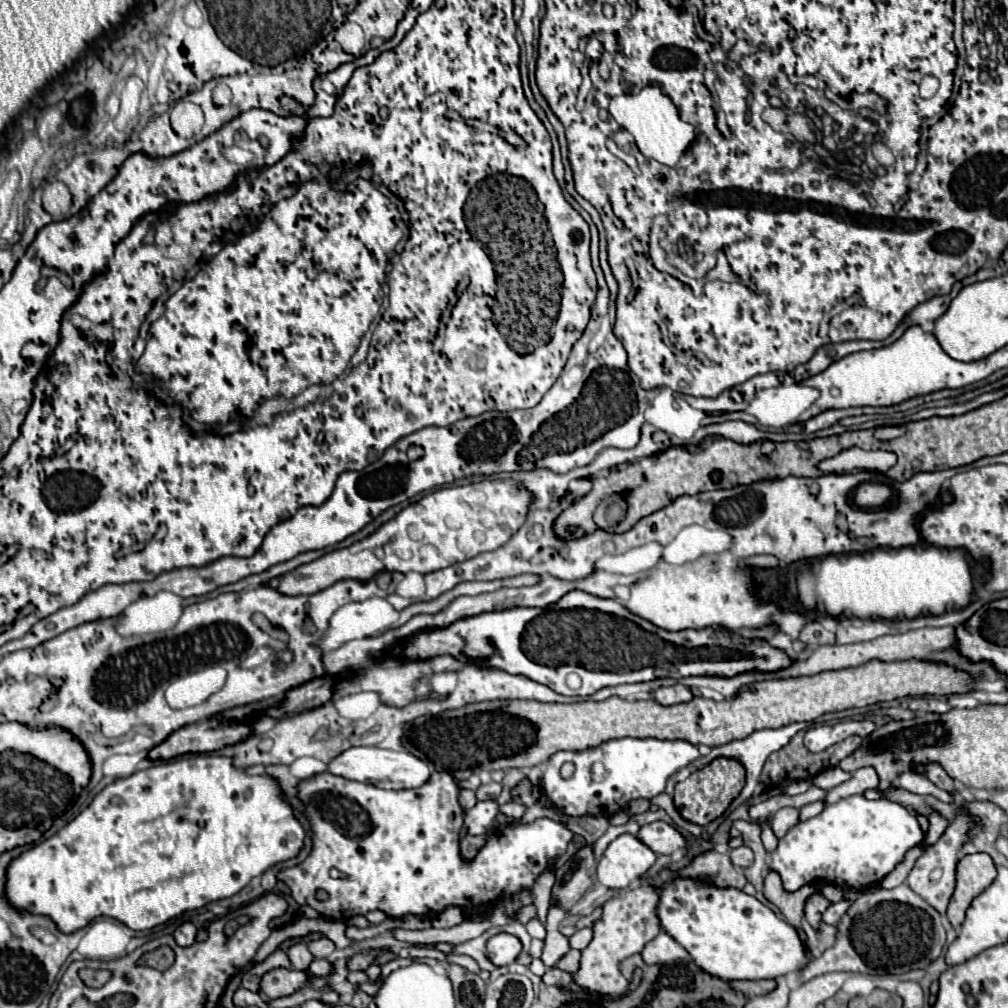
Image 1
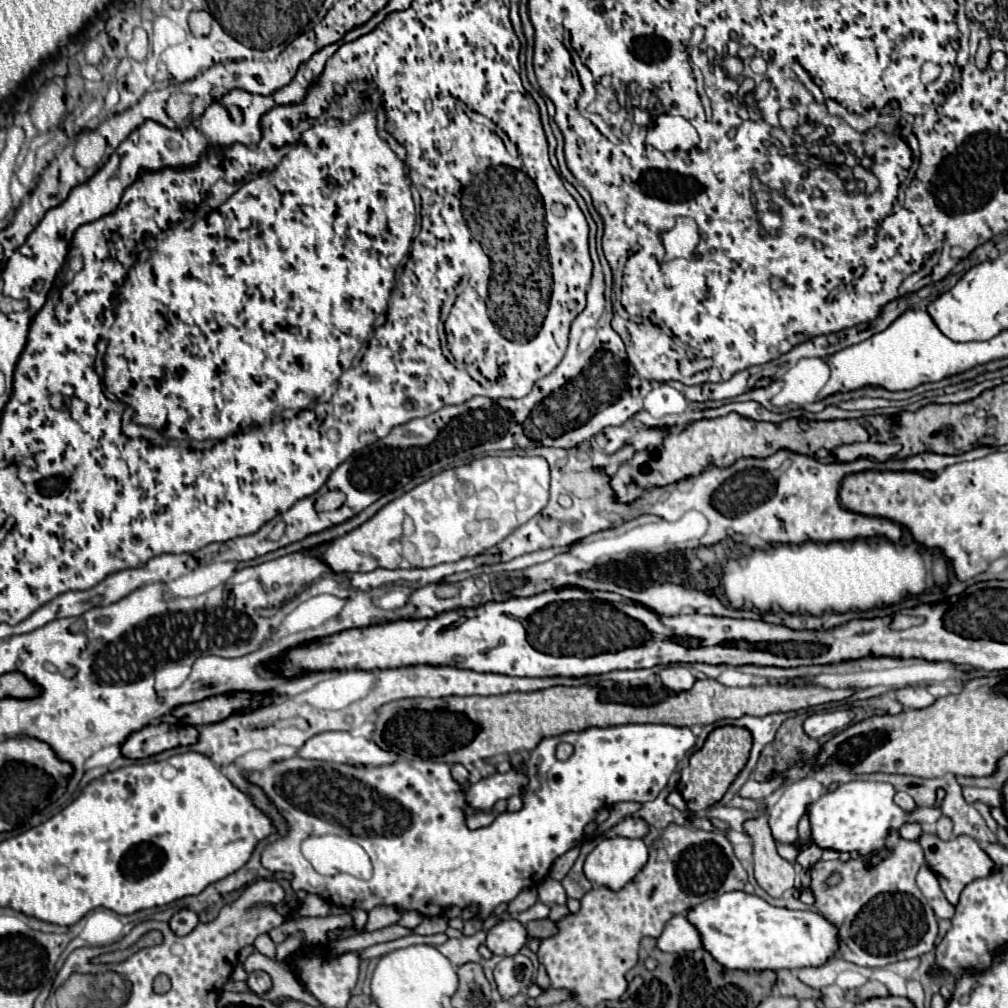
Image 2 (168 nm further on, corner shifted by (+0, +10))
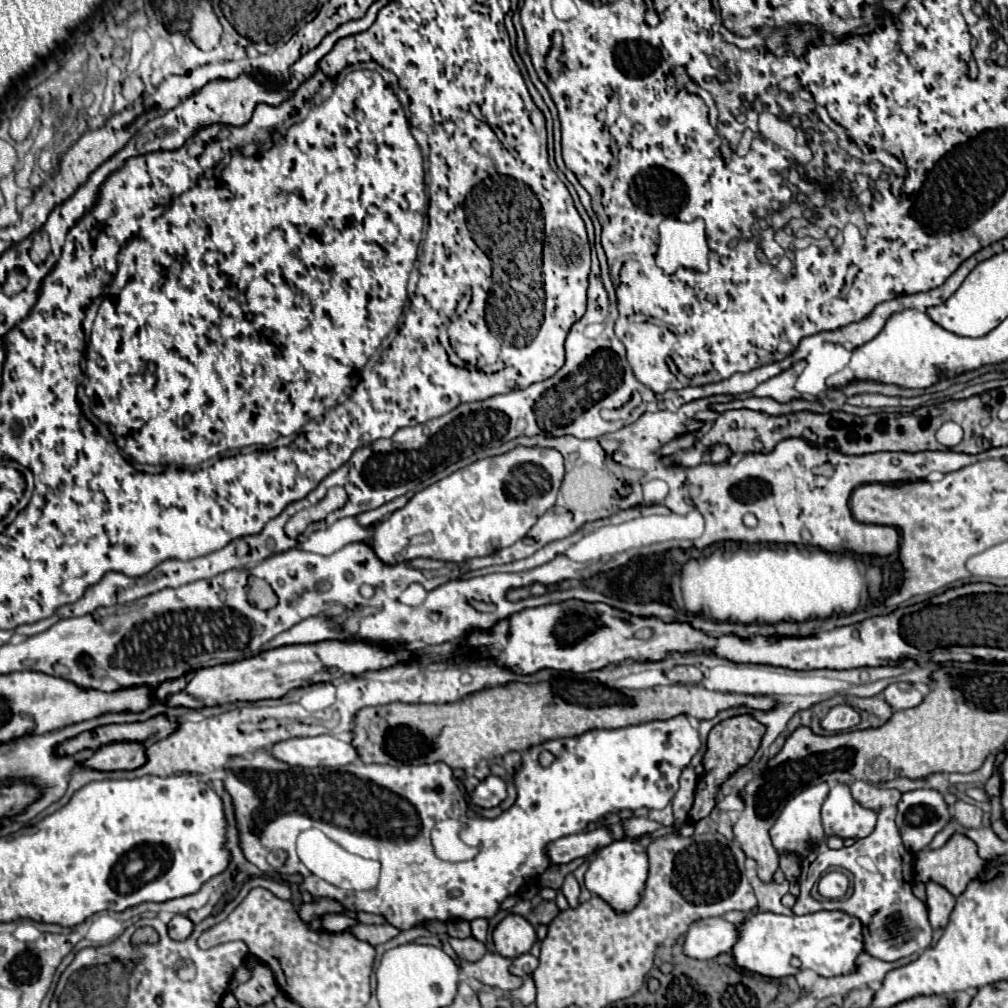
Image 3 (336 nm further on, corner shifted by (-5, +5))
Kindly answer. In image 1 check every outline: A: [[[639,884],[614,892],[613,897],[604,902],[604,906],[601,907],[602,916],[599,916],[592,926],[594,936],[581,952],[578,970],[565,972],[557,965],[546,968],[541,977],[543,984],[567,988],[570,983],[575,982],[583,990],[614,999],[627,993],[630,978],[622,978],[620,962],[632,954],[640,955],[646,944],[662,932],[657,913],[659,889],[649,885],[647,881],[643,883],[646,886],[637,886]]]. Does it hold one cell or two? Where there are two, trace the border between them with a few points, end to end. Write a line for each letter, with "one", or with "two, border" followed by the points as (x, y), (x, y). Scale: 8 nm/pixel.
A: one

